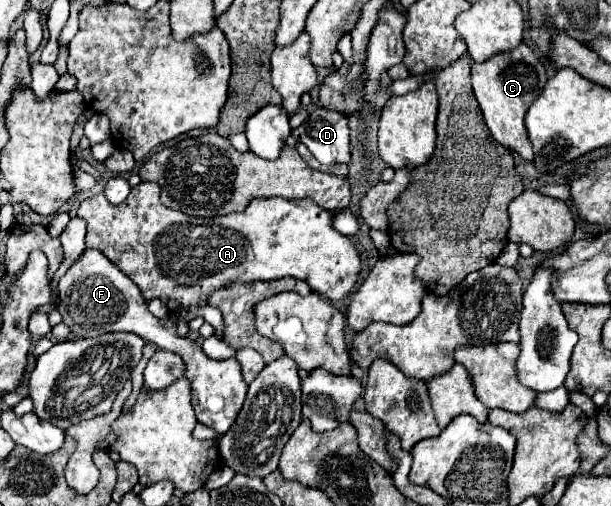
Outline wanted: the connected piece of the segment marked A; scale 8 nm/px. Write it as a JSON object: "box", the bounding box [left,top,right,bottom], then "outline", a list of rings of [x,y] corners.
{"box":[77,182,361,312],"outline":[[[155,182],[137,184],[125,202],[113,206],[103,192],[93,194],[81,202],[77,216],[87,222],[85,246],[105,254],[123,274],[127,274],[143,292],[145,300],[159,298],[169,312],[189,306],[205,306],[213,290],[221,290],[233,282],[277,280],[293,276],[305,280],[313,292],[339,302],[345,300],[357,284],[361,258],[353,242],[339,234],[331,222],[333,214],[319,208],[313,200],[285,200],[285,198],[257,198],[245,212],[233,212],[215,218],[189,216],[179,210],[161,206],[159,186]]]}

